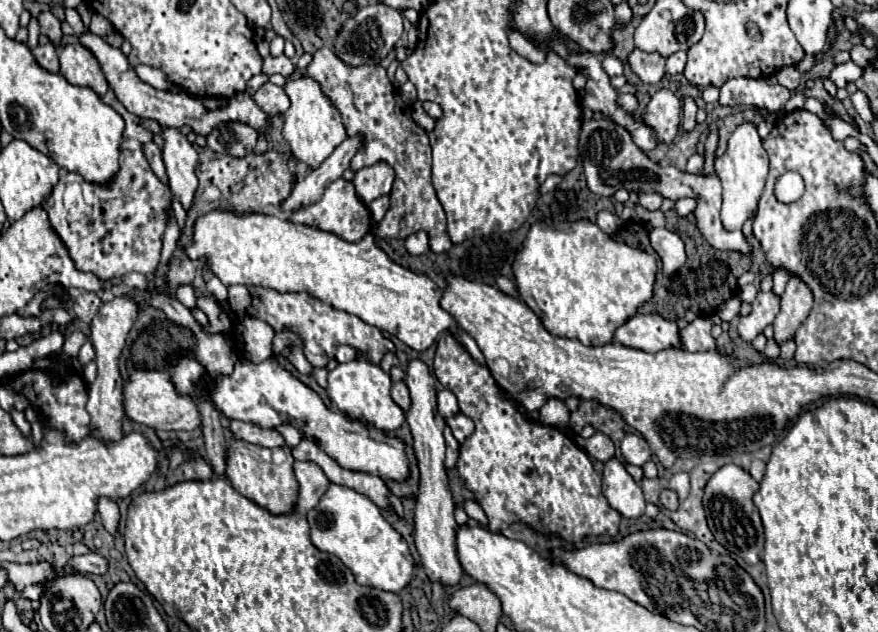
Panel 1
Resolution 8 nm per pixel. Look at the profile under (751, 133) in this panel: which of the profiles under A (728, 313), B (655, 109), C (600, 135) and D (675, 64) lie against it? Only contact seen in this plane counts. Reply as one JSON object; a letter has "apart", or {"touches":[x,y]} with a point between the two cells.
{"A":"apart","B":"apart","C":{"touches":[721,206]},"D":"apart"}

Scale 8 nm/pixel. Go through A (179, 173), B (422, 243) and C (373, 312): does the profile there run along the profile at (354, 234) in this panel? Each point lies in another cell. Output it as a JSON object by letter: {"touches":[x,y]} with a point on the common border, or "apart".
{"A":"apart","B":"apart","C":{"touches":[327,231]}}

